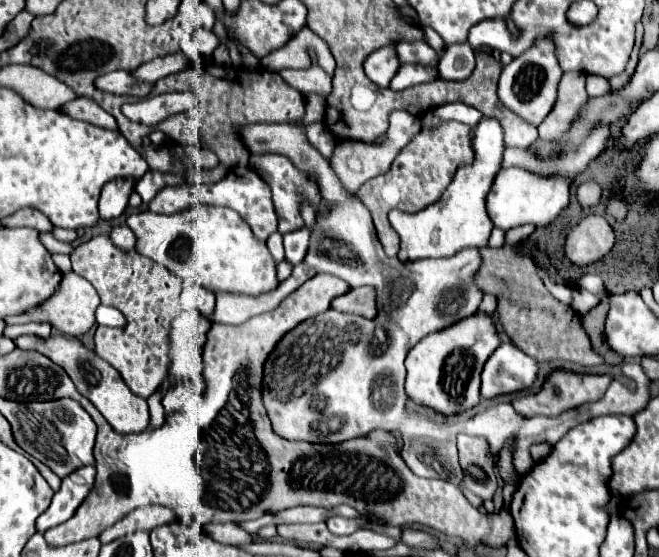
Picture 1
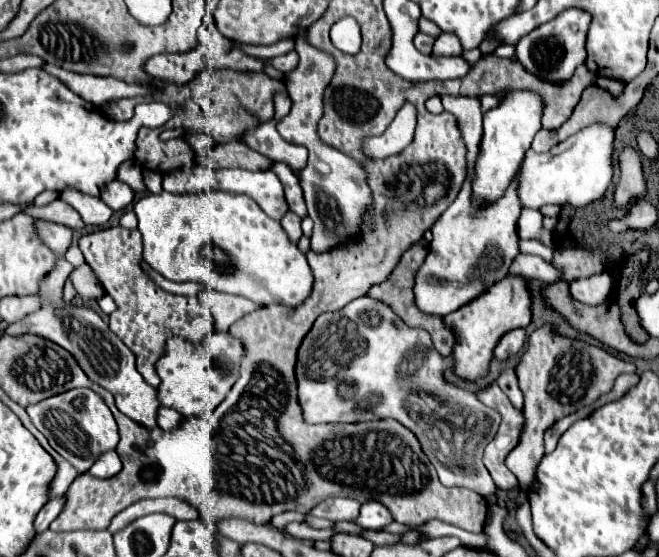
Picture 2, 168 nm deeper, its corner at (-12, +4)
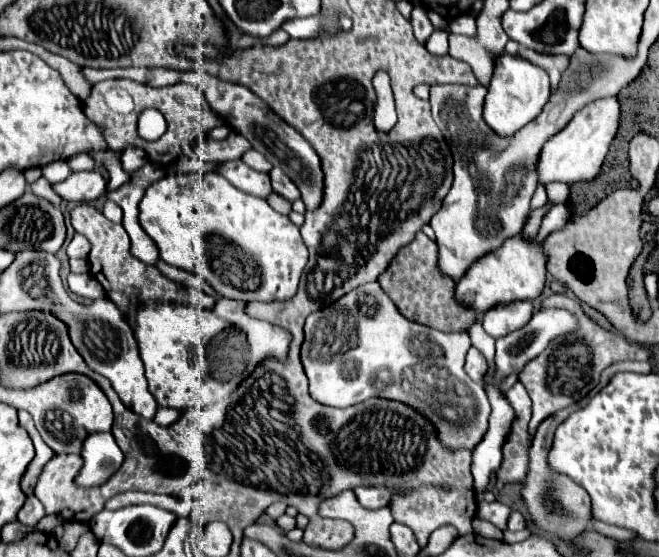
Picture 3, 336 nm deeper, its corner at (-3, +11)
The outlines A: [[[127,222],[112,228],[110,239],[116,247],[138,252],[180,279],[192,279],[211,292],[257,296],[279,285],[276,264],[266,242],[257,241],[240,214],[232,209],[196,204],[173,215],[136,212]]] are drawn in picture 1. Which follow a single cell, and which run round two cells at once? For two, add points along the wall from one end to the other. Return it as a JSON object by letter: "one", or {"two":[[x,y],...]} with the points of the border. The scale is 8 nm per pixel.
{"A":{"two":[[127,224],[135,235],[136,251]]}}

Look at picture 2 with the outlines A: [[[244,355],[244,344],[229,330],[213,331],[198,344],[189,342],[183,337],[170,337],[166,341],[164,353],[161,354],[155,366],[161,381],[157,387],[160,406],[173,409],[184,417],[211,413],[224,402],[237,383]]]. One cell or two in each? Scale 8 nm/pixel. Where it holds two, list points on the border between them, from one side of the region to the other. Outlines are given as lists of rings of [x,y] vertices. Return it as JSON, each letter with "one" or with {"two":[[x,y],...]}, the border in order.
{"A":"one"}

